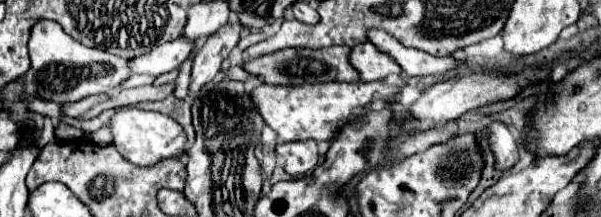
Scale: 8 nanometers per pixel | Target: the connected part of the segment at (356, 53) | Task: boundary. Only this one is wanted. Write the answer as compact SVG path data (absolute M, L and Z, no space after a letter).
M367 42L353 46L349 60L353 68L357 68L363 82L375 82L375 80L383 80L389 74L403 72L389 56L377 52L377 48Z

